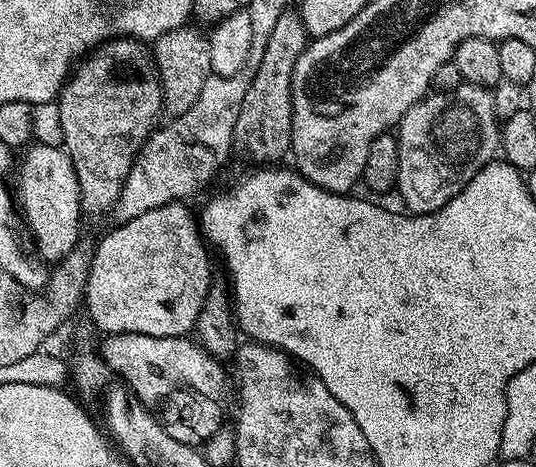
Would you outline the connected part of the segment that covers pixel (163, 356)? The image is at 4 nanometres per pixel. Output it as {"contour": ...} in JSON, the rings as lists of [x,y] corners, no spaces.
{"contour":[[[116,332],[103,340],[106,341],[100,347],[100,355],[111,373],[122,379],[119,381],[160,421],[164,430],[176,438],[176,442],[202,446],[212,438],[212,434],[224,427],[225,420],[222,419],[226,416],[226,372],[222,369],[223,363],[219,357],[207,352],[197,339],[189,335],[152,338],[148,334]]]}

